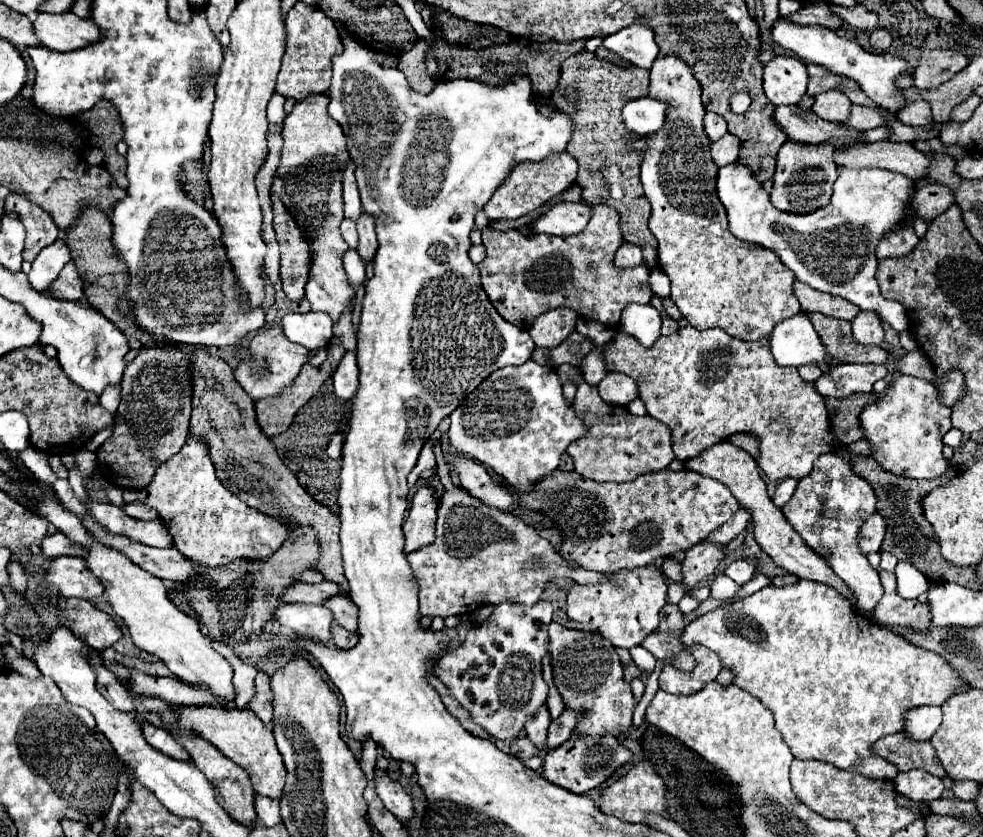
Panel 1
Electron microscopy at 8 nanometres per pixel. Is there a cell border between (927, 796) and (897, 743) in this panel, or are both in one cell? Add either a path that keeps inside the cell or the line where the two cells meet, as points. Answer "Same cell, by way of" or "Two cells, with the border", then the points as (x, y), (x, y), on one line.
Two cells, with the border (899, 771), (907, 772), (908, 770), (922, 769), (942, 779)

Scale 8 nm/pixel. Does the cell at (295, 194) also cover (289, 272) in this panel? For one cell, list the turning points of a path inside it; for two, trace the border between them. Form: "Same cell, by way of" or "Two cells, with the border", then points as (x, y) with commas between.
Two cells, with the border (276, 197), (282, 201), (285, 209), (293, 216), (293, 221), (296, 221), (297, 227), (301, 230), (305, 241), (308, 243), (308, 280)

